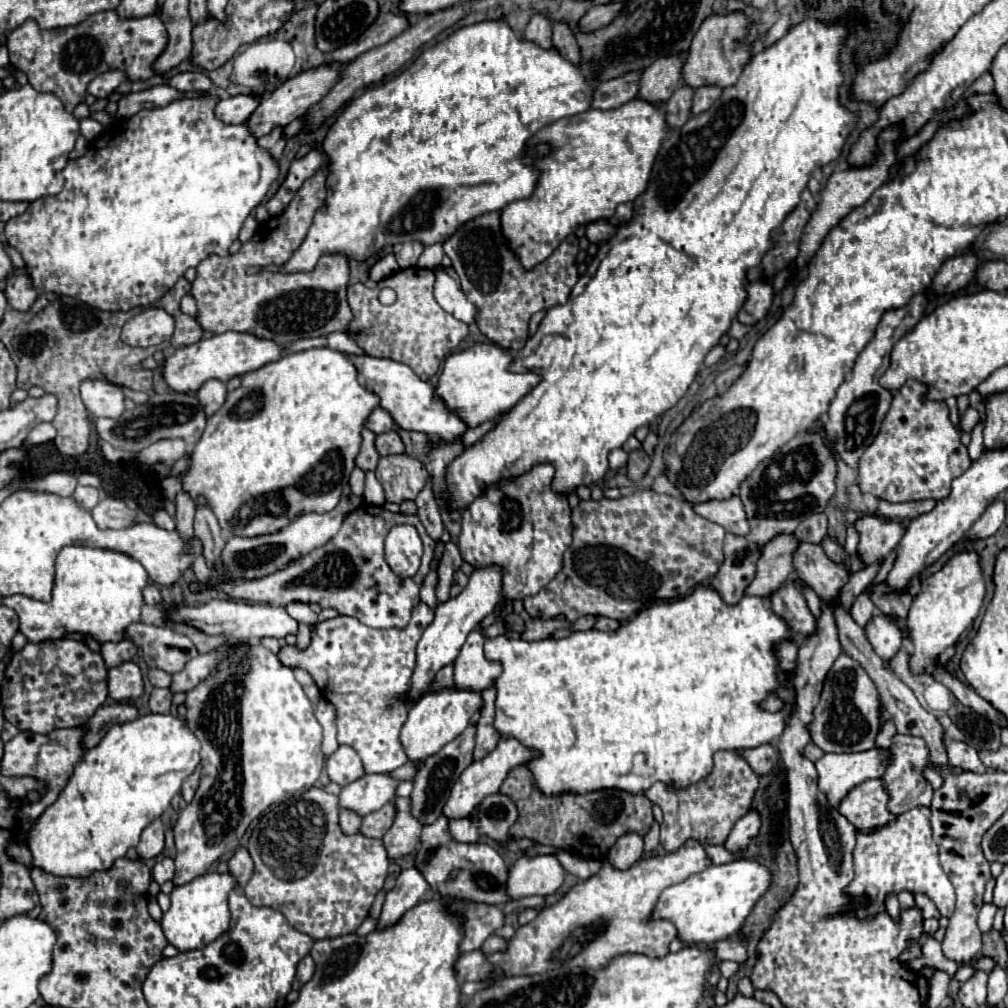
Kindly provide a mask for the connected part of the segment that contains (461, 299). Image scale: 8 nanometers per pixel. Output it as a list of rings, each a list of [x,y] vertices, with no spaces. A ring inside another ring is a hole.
[[[434,267],[434,275],[436,275],[436,283],[434,283],[434,299],[438,301],[438,305],[452,313],[456,319],[464,321],[464,323],[472,323],[474,321],[474,313],[476,307],[466,301],[460,283],[454,281],[442,267]]]

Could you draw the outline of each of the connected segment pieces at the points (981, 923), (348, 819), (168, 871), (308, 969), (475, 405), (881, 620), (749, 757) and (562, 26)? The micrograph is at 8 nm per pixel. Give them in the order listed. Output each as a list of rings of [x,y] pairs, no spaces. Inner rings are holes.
[[[986,903],[978,915],[978,927],[982,933],[992,929],[992,921],[994,921],[994,913],[996,913],[996,905],[994,903]]]
[[[340,809],[340,827],[344,829],[344,833],[352,835],[358,833],[362,825],[362,817],[350,809]]]
[[[168,857],[160,859],[160,861],[154,865],[154,869],[152,869],[152,879],[154,879],[158,885],[162,885],[164,881],[170,881],[172,877],[174,877],[174,861],[168,859]]]
[[[308,955],[308,957],[304,957],[302,961],[300,961],[300,965],[298,965],[298,973],[296,973],[296,979],[294,979],[294,989],[298,991],[302,985],[306,985],[310,979],[312,979],[312,975],[314,975],[314,961],[312,961],[312,957]]]
[[[476,343],[464,351],[452,353],[442,369],[436,391],[444,397],[448,409],[456,409],[468,427],[476,427],[488,419],[494,419],[498,413],[512,409],[524,395],[528,395],[538,383],[540,375],[526,371],[514,373],[510,371],[514,357],[508,349],[502,349],[494,343]]]
[[[880,613],[872,615],[872,619],[866,623],[866,637],[876,649],[876,653],[884,659],[890,661],[890,657],[902,647],[904,641],[904,631],[900,621],[892,617],[884,617]]]
[[[768,743],[768,745],[754,747],[754,749],[744,749],[742,757],[748,761],[748,765],[754,769],[754,773],[768,775],[776,767],[776,763],[780,759],[780,753],[774,745]]]
[[[566,21],[552,23],[552,43],[556,49],[560,49],[564,59],[568,59],[572,63],[580,63],[580,47],[576,43],[572,27]]]

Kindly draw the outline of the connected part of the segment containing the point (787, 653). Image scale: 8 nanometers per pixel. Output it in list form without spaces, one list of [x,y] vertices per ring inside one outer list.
[[[784,641],[784,645],[780,645],[780,665],[784,665],[784,669],[788,669],[788,671],[794,671],[796,669],[796,653],[798,653],[796,643]]]

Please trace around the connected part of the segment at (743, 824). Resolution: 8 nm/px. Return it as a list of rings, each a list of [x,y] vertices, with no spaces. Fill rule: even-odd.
[[[748,811],[732,829],[728,841],[724,845],[728,845],[728,849],[740,849],[740,845],[748,845],[760,831],[760,813],[758,811]]]

